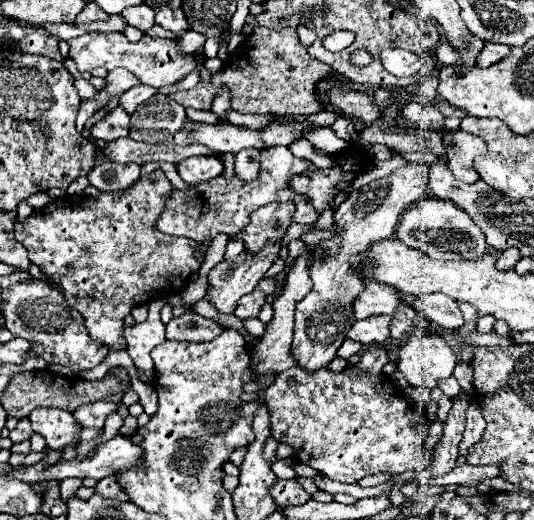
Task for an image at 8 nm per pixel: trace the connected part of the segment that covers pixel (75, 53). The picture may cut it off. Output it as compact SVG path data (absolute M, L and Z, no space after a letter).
M109 32L109 34L85 34L73 40L67 40L69 44L69 58L75 60L79 72L91 72L97 66L103 66L107 70L115 68L127 68L133 72L141 84L153 86L153 88L163 88L169 84L175 84L183 80L193 68L195 62L191 58L185 58L177 52L177 42L175 40L163 40L163 38L151 38L143 36L139 42L129 42L123 32Z

